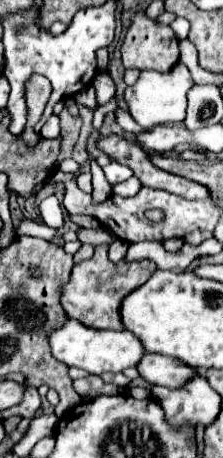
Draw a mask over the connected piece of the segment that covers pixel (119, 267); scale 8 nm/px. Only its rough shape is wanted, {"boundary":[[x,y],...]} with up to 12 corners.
{"boundary":[[108,247],[72,267],[60,289],[70,319],[124,329],[122,299],[156,271],[150,259],[112,263]]}

